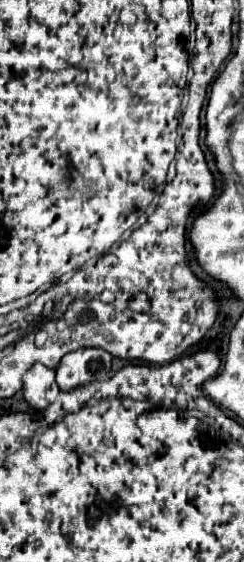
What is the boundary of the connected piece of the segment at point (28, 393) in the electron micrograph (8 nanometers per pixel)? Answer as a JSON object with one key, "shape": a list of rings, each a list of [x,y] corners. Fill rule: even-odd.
{"shape":[[[37,364],[23,376],[23,396],[33,410],[45,410],[49,404],[55,404],[57,401],[53,400],[57,394],[59,386],[55,384],[55,370]]]}

